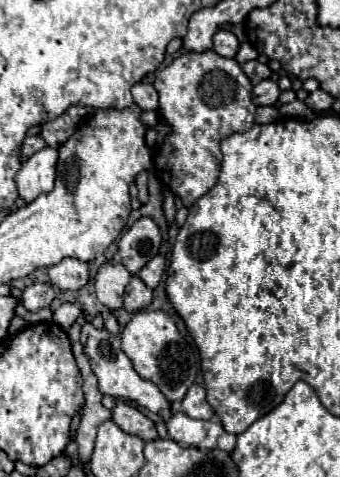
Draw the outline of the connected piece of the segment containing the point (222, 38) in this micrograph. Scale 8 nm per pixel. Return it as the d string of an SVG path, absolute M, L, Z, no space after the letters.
M219 30L219 32L213 36L213 50L215 50L219 56L223 56L223 58L235 58L237 48L239 48L239 40L235 38L233 32L229 32L229 30Z

